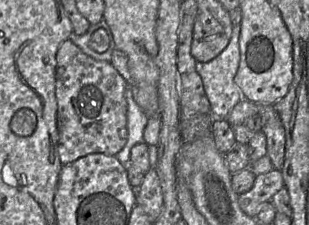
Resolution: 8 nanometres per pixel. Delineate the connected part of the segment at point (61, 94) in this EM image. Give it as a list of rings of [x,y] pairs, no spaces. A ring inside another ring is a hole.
[[[71,38],[61,43],[56,54],[55,95],[57,100],[57,151],[63,165],[94,153],[114,156],[123,149],[128,135],[125,97],[127,86],[127,82],[111,62],[96,60],[86,55]]]

